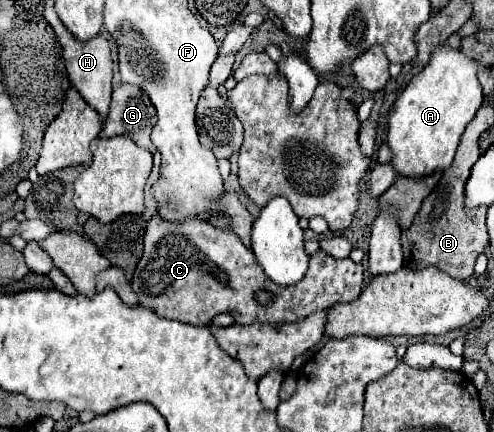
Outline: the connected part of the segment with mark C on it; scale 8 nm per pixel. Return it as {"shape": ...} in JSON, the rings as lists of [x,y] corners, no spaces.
{"shape":[[[155,212],[147,226],[145,252],[137,262],[131,286],[139,304],[157,310],[163,318],[185,324],[209,324],[219,312],[229,312],[237,324],[253,324],[255,320],[259,324],[283,324],[297,322],[309,312],[339,302],[353,302],[363,288],[363,266],[351,258],[333,258],[317,250],[301,282],[277,286],[261,272],[253,252],[233,232],[219,230],[197,218],[169,222]]]}

